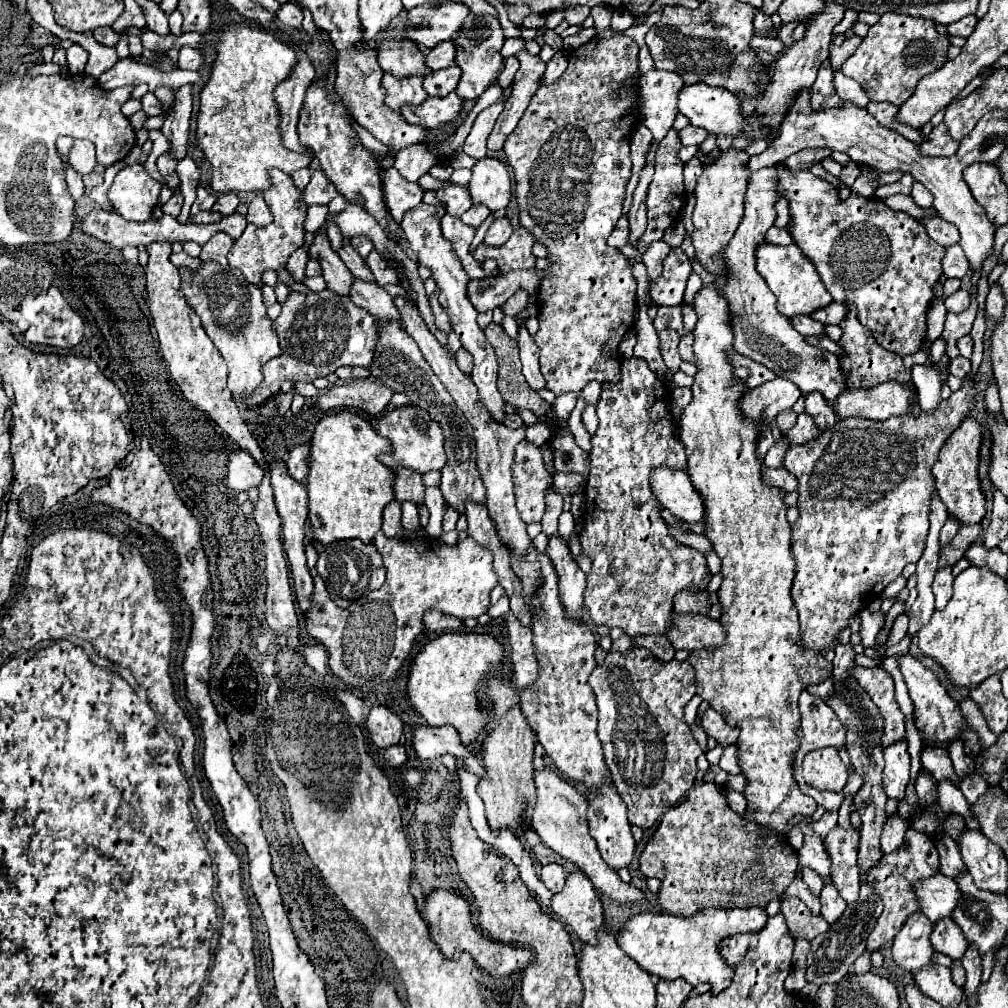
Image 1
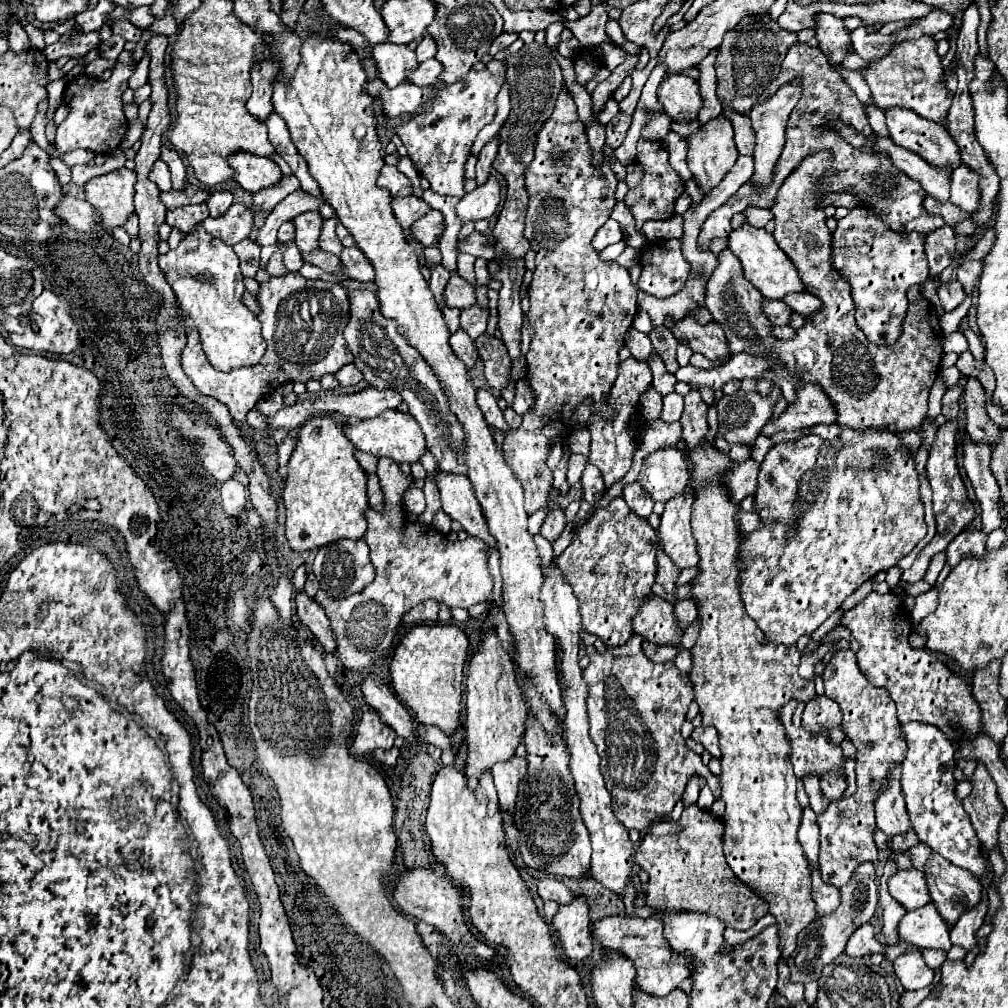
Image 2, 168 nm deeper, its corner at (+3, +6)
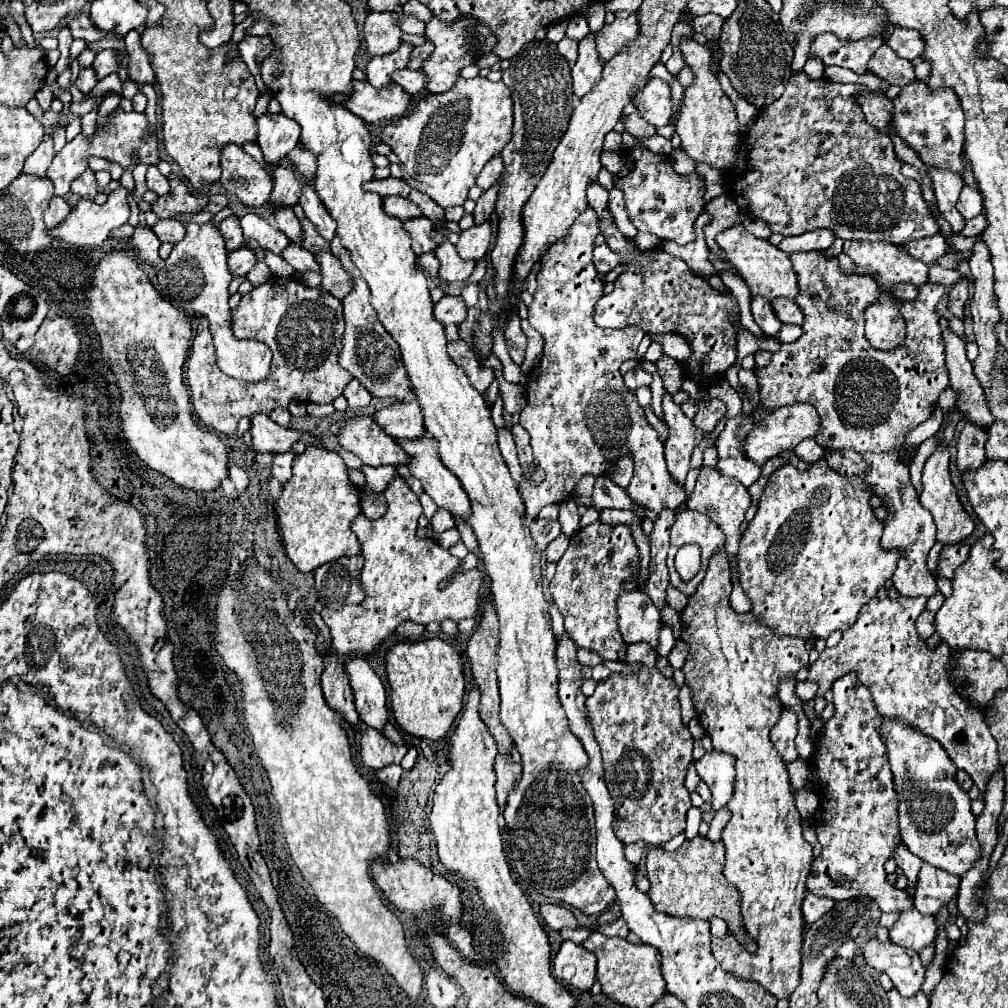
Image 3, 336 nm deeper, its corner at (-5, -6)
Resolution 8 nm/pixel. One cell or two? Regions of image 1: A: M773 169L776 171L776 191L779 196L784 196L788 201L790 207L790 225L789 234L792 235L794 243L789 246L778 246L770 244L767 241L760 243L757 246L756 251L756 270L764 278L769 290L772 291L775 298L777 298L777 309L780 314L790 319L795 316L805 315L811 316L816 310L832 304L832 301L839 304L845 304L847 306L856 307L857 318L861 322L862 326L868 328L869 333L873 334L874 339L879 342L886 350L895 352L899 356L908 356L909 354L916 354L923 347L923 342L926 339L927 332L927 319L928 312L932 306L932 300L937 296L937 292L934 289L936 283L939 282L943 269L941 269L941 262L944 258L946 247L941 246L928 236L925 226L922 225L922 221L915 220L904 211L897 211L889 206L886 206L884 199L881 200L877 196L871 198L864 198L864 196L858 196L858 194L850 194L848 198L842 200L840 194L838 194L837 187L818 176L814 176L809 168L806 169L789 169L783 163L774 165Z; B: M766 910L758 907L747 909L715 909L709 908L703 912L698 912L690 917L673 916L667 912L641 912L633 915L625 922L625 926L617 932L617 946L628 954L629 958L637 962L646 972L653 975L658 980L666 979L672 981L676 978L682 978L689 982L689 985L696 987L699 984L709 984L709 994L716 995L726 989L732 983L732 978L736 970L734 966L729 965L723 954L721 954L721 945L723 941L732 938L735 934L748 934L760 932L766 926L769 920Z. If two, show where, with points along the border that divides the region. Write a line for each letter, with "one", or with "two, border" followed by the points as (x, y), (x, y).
A: two, border (795, 242), (795, 245), (814, 266), (823, 286), (833, 300)
B: one

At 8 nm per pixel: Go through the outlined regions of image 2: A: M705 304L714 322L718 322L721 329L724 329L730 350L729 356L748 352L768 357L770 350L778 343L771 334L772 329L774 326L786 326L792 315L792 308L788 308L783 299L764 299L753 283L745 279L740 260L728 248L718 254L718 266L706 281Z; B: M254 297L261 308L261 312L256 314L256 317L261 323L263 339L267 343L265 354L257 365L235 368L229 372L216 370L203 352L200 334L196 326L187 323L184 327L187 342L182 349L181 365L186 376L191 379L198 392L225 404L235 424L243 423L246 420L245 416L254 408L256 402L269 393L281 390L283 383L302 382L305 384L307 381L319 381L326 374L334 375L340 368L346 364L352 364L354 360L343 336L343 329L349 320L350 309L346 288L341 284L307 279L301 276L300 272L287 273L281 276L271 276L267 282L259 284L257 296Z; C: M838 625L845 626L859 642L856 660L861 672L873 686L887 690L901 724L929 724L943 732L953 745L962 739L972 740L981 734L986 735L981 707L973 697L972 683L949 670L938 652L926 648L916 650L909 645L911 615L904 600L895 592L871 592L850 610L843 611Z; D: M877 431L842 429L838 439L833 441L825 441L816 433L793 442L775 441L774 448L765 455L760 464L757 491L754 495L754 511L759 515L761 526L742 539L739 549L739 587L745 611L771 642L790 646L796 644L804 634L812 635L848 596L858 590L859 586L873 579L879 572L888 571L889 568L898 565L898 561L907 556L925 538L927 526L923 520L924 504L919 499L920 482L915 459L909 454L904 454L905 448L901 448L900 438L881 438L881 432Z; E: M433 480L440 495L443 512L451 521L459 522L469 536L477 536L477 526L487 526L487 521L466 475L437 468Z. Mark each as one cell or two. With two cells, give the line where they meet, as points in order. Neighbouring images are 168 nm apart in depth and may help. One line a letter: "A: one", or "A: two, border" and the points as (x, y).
A: two, border (764, 299), (762, 303), (763, 313), (773, 327)
B: one
C: one
D: one
E: one

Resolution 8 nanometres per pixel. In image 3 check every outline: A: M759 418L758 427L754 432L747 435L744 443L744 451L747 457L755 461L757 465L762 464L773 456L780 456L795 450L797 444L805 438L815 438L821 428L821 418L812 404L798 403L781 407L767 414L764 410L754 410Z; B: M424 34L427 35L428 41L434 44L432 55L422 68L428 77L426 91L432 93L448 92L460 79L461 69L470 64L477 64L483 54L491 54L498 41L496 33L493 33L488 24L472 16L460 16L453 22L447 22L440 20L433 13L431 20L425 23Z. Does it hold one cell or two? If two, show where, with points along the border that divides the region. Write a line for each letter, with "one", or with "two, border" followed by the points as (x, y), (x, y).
A: one
B: one

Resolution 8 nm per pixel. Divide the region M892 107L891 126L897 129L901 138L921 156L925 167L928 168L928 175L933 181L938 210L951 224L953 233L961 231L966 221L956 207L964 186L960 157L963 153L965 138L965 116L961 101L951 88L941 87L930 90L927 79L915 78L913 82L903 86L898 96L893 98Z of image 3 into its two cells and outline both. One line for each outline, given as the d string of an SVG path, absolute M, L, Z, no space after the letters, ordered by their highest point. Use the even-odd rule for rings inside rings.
M913 79L913 82L903 86L895 98L892 100L893 111L891 113L891 126L897 129L901 138L917 151L921 156L925 167L936 165L939 168L954 169L962 173L961 154L963 153L963 143L965 138L964 122L965 116L961 101L951 88L941 87L937 90L930 90L926 80Z
M936 165L928 167L928 175L933 181L933 190L935 190L935 198L938 210L943 217L951 224L953 233L957 233L963 229L965 219L957 210L961 189L963 189L964 181L961 173L954 169L939 168Z

